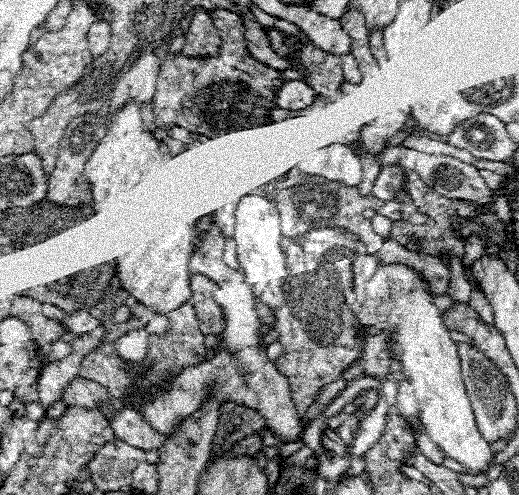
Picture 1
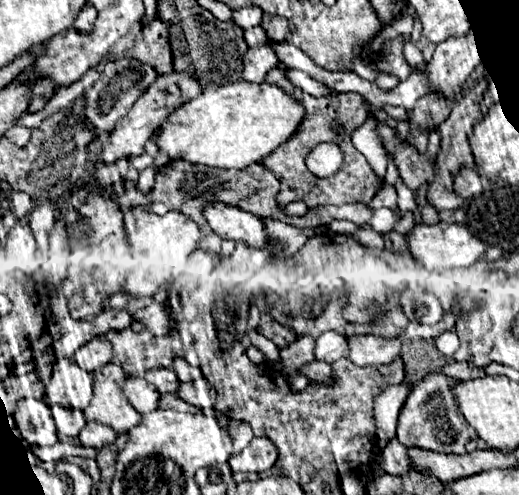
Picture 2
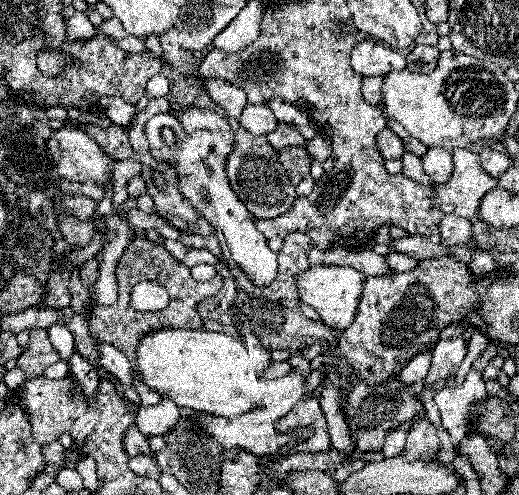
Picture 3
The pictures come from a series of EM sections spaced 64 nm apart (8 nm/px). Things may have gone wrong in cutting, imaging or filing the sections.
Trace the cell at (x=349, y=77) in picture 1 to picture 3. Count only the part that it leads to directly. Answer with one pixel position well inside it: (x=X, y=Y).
(x=411, y=167)

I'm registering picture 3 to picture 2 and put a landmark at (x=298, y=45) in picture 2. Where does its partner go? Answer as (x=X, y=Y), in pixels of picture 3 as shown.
(x=117, y=412)

